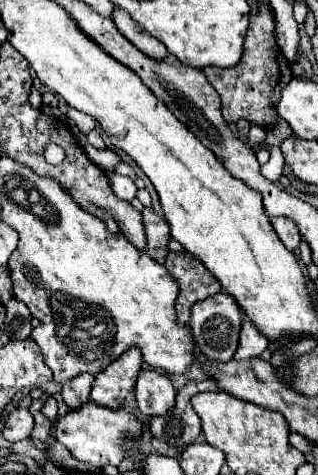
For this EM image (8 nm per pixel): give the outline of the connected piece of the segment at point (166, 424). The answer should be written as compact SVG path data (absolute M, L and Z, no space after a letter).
M205 379L205 381L193 381L185 385L183 389L177 391L175 407L159 417L151 419L151 435L159 437L167 445L175 447L187 447L197 441L201 435L201 419L191 407L191 397L203 391L221 391L215 379Z

